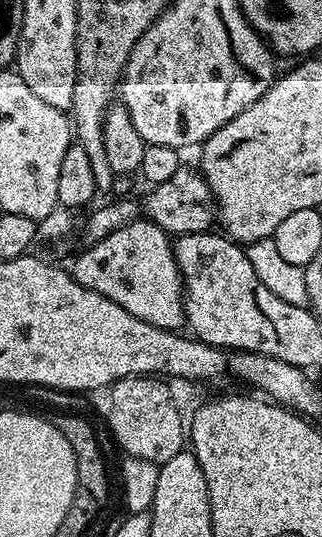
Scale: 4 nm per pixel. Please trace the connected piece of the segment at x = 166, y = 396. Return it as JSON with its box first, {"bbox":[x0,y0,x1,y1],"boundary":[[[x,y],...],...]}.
{"bbox":[107,375,186,465],"boundary":[[[155,375],[127,376],[121,380],[115,380],[107,389],[108,395],[108,428],[116,439],[116,444],[121,448],[124,456],[134,458],[146,458],[146,462],[154,462],[162,465],[170,462],[174,454],[185,451],[186,448],[186,420],[180,417],[180,408],[172,397],[172,392],[167,388],[163,379]]]}

